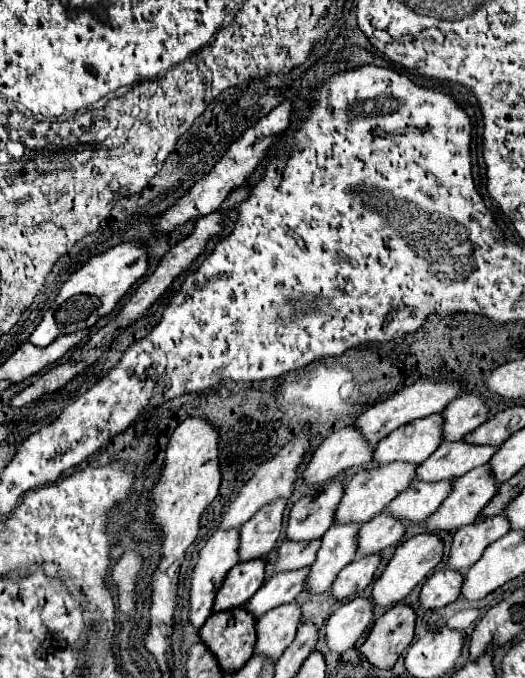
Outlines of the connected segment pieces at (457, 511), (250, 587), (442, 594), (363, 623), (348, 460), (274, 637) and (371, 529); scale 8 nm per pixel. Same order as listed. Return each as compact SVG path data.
M475 467L461 479L453 481L449 497L439 505L429 521L425 521L425 531L453 531L473 523L495 493L497 483L493 481L489 467Z
M263 559L235 565L225 575L221 589L215 595L213 613L229 611L233 607L245 605L253 597L253 593L263 585L263 581L265 581L265 561Z
M441 569L435 571L425 585L421 587L419 593L419 603L425 609L439 609L445 607L449 603L453 603L459 593L461 593L461 585L463 585L463 575L451 569Z
M355 597L341 607L327 621L327 645L331 651L343 653L355 645L373 621L373 605L365 597Z
M345 427L331 433L317 449L311 453L311 461L303 471L305 485L321 485L345 469L355 465L369 465L373 457L373 445L369 445L357 429Z
M287 603L279 605L271 611L267 611L257 623L257 643L255 643L255 653L277 661L283 651L289 647L289 643L295 639L297 627L301 619L301 609L297 603Z
M379 513L371 521L363 523L357 533L357 555L373 555L381 549L397 543L405 533L405 525L389 513Z

